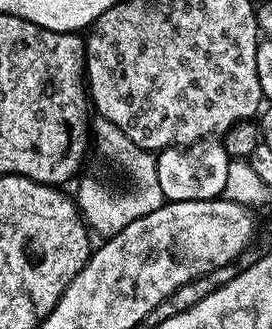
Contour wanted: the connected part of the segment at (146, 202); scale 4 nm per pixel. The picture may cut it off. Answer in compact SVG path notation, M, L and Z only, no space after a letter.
M98 118L92 124L92 140L95 145L98 143L98 152L108 167L114 168L119 164L126 171L126 192L118 192L118 180L114 176L108 177L106 184L94 176L84 177L85 175L77 181L76 203L89 231L94 234L99 232L99 237L109 238L120 234L120 230L124 230L128 222L136 222L136 218L156 210L164 203L164 197L158 185L155 157L145 148L136 147L126 137L124 130L112 126L112 122Z

